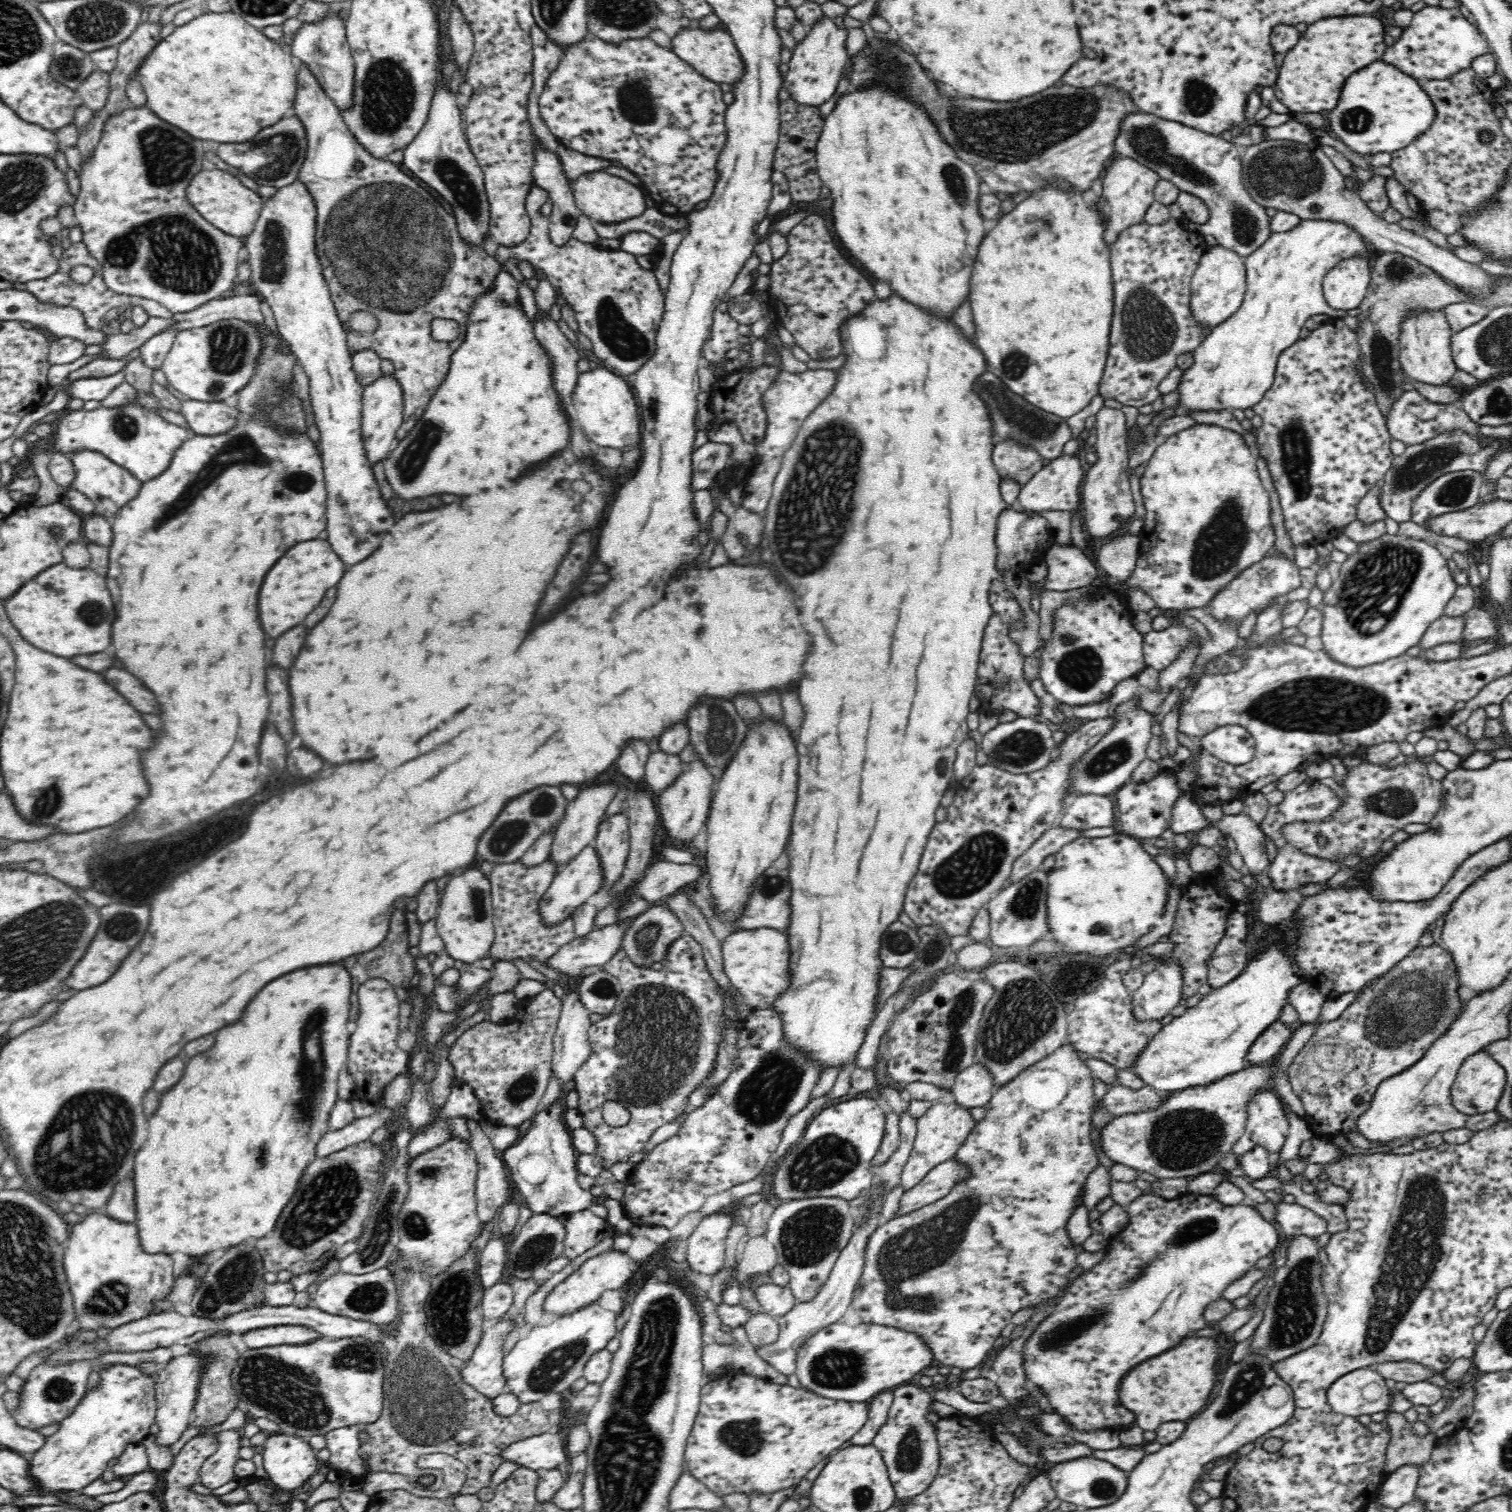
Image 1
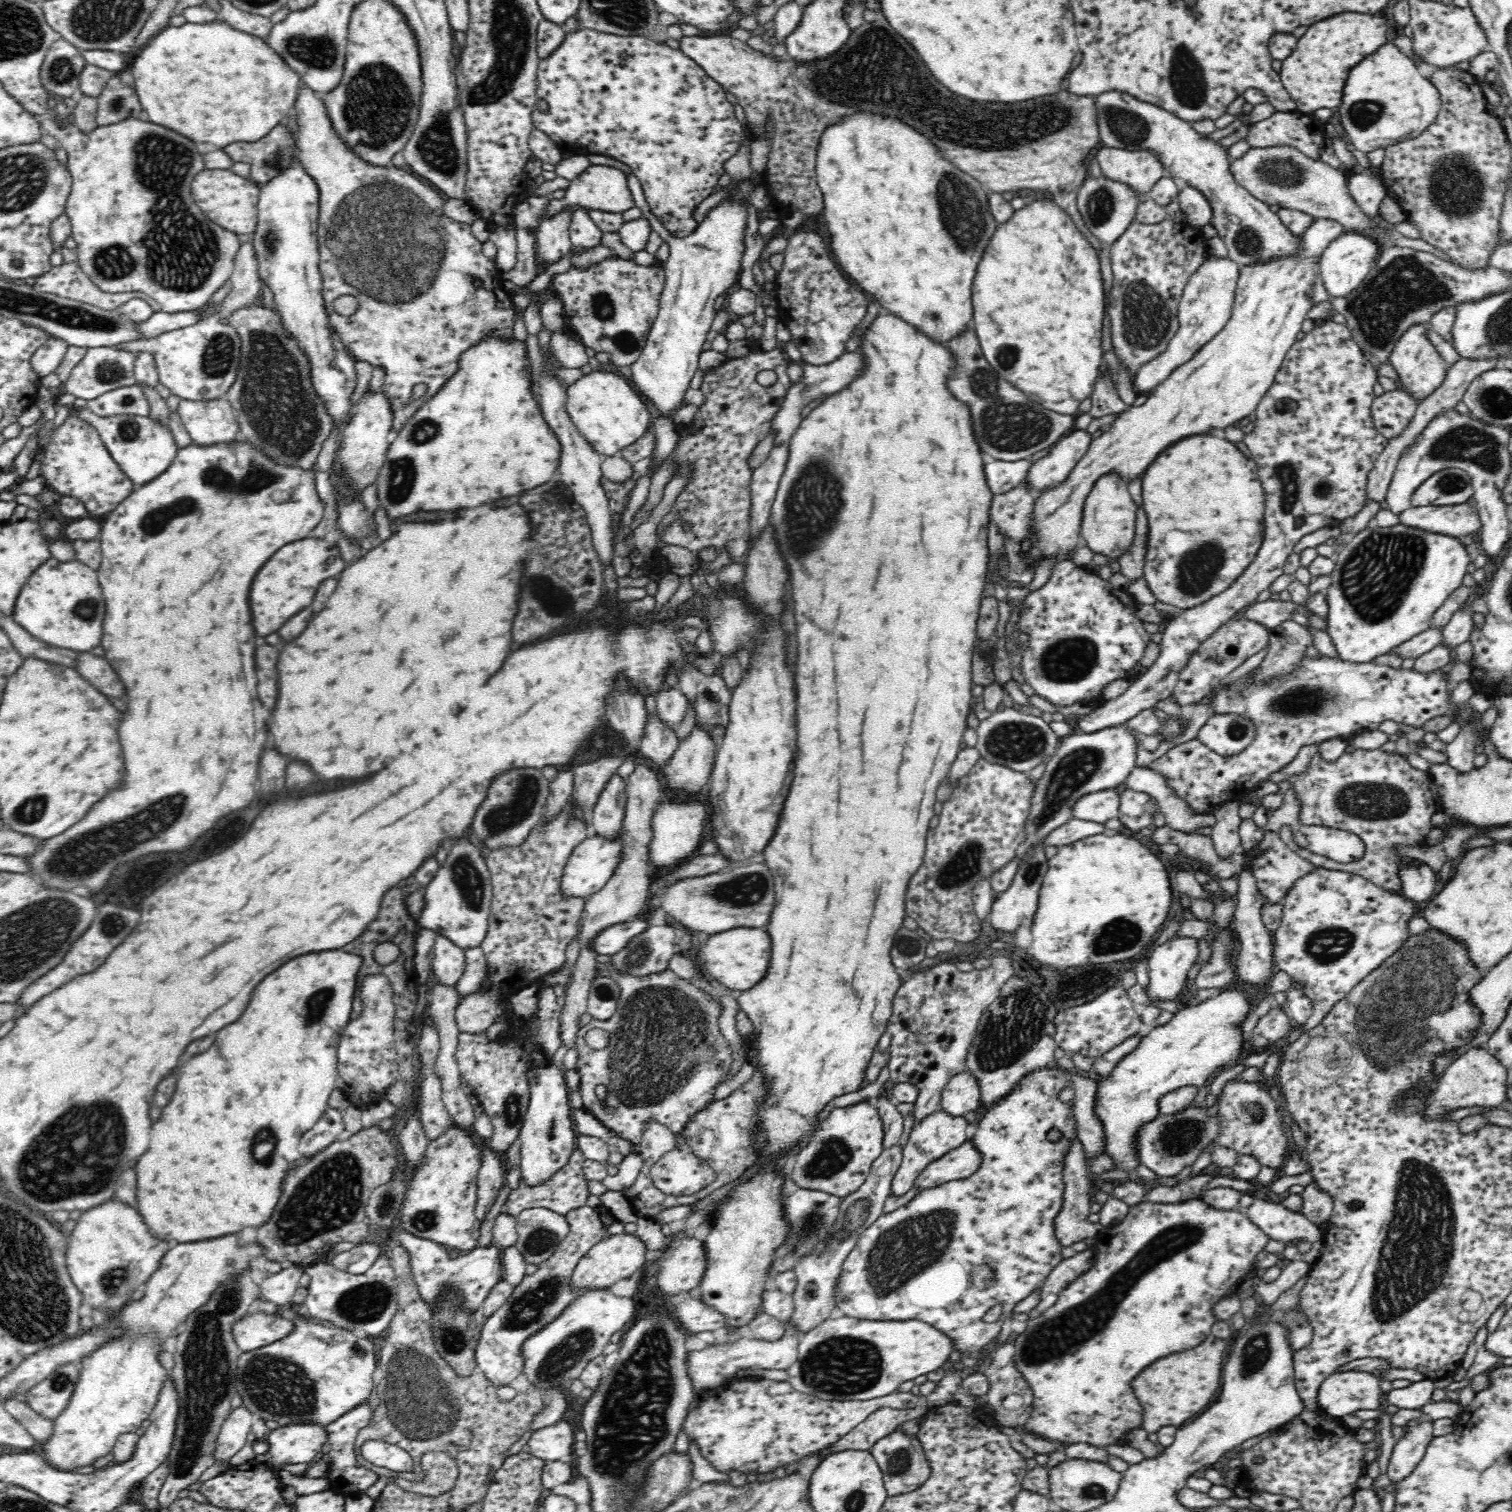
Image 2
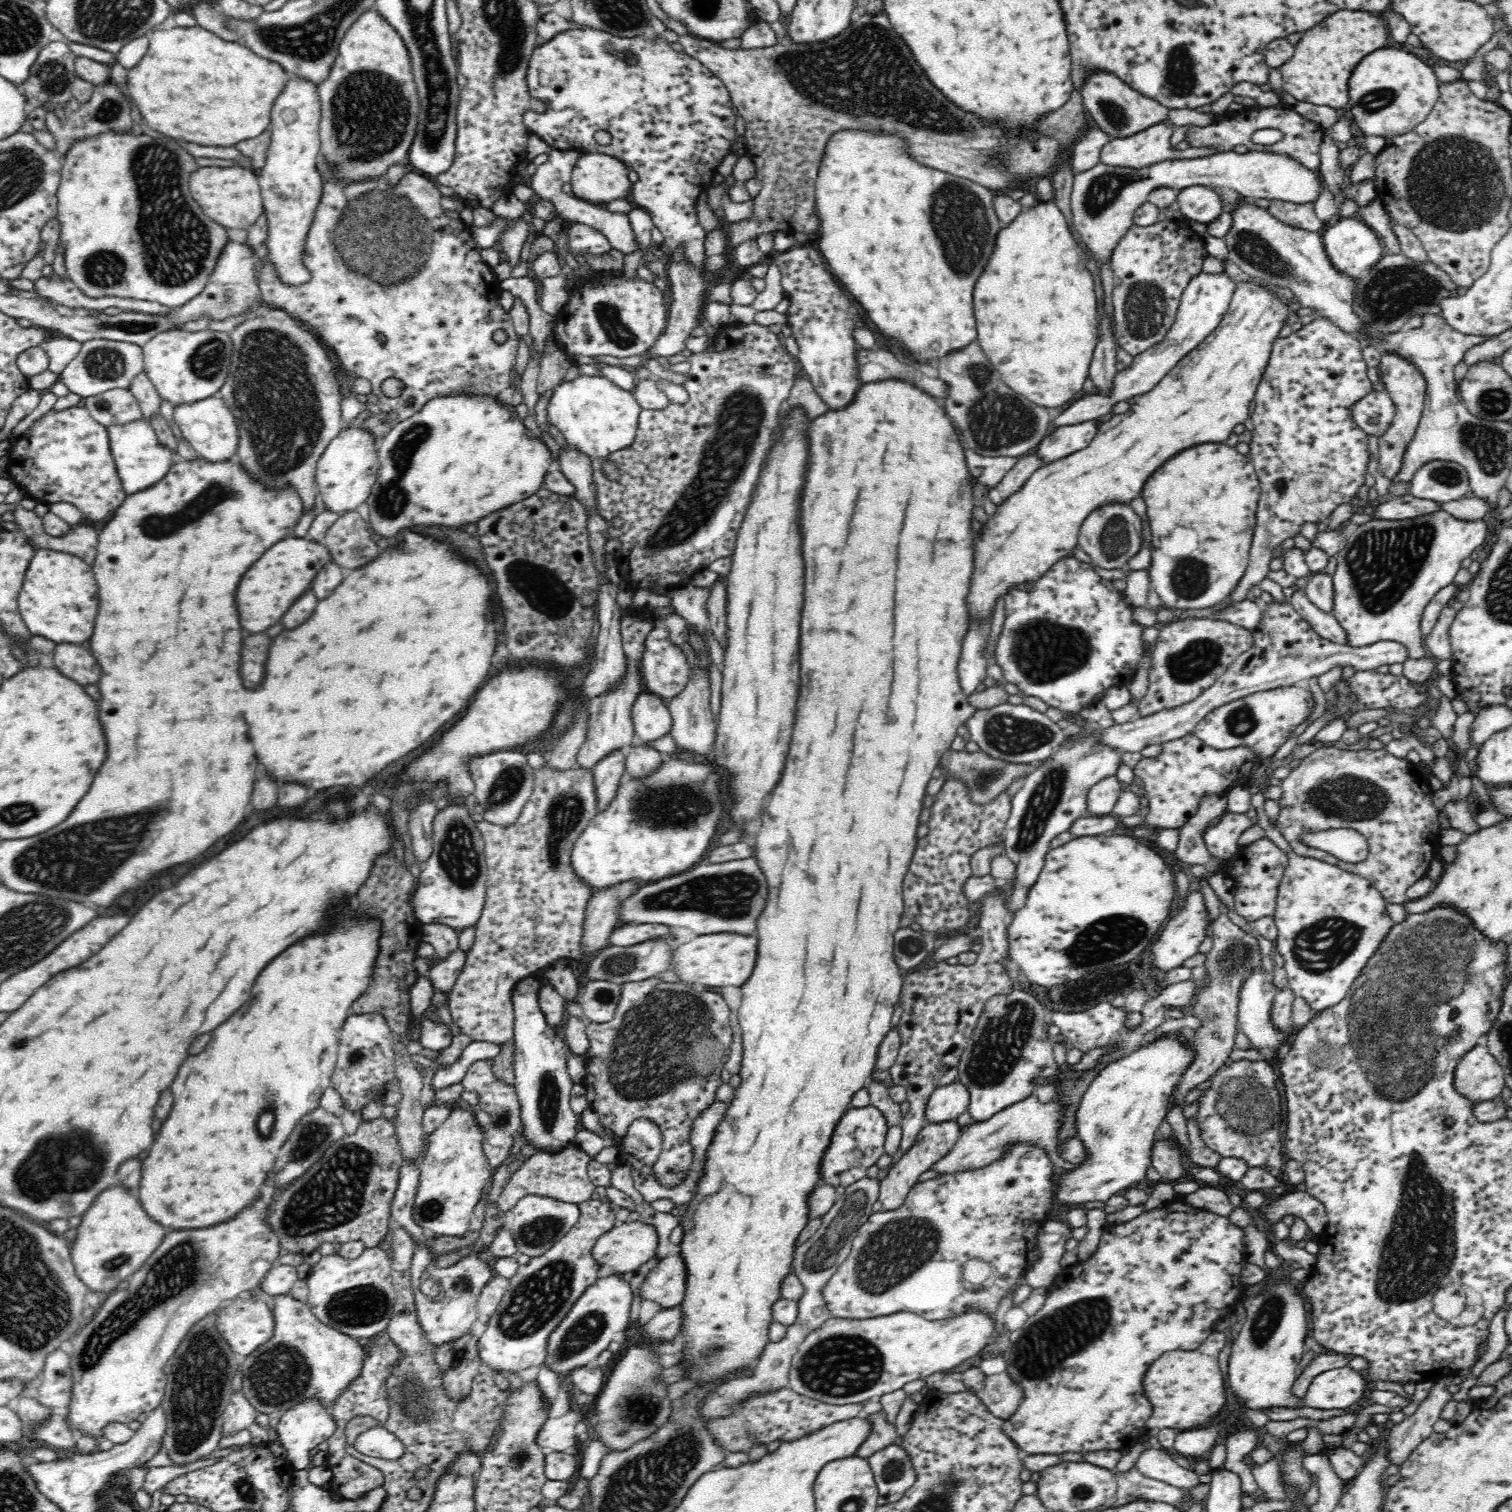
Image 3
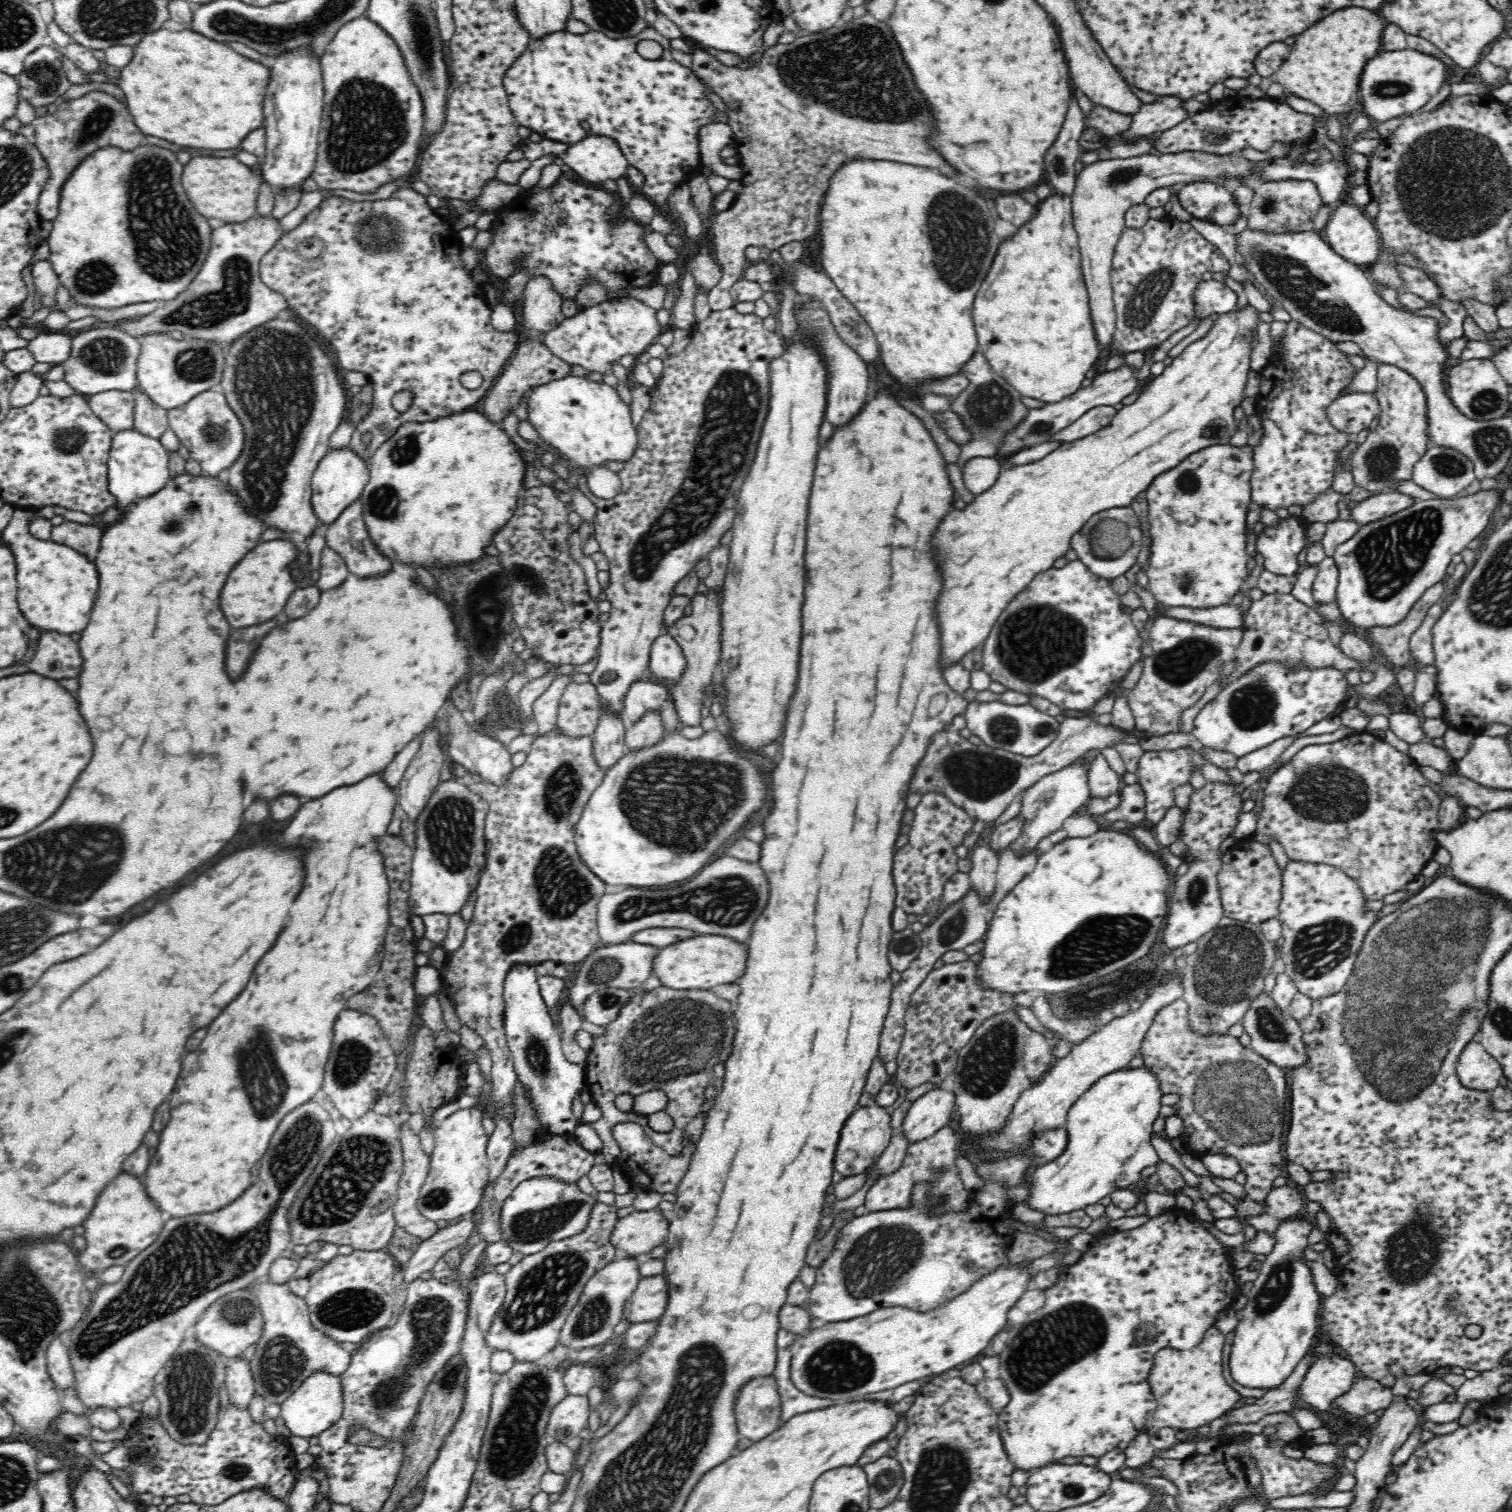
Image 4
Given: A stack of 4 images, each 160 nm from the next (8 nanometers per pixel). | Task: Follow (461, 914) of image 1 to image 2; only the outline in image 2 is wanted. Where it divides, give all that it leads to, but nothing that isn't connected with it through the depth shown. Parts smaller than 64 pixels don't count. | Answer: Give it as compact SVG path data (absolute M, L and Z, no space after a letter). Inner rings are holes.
M466 836L450 848L444 866L439 867L434 880L425 888L426 907L419 920L422 927L436 930L438 935L464 950L481 946L493 901L491 874L478 849L479 846L472 844Z

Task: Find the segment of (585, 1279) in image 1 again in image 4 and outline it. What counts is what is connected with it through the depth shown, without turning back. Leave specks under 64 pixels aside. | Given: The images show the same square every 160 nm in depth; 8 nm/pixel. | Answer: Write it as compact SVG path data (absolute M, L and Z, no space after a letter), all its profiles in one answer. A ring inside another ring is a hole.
M637 1211L618 1219L610 1236L610 1243L618 1256L640 1260L651 1250L665 1242L669 1234L669 1222L658 1211Z

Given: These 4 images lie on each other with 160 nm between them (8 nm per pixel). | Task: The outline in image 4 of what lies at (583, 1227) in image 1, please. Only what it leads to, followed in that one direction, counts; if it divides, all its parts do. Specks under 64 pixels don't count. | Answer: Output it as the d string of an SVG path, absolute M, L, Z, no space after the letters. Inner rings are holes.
M599 1201L594 1202L586 1228L582 1233L564 1240L549 1242L540 1252L524 1255L516 1265L510 1267L505 1274L507 1292L500 1310L494 1317L491 1327L485 1332L485 1341L494 1351L508 1351L514 1355L515 1361L534 1362L543 1361L544 1356L550 1353L558 1344L558 1338L563 1324L574 1305L578 1303L586 1283L610 1261L618 1258L618 1251L610 1243L611 1233L618 1223L619 1208L615 1205L606 1205Z

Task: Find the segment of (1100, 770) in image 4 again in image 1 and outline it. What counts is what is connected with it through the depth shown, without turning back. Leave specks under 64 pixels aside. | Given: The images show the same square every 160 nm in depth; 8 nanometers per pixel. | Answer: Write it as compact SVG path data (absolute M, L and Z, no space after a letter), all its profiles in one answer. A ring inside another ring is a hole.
M1087 793L1071 797L1061 818L1060 827L1090 830L1114 825L1114 802L1108 796Z

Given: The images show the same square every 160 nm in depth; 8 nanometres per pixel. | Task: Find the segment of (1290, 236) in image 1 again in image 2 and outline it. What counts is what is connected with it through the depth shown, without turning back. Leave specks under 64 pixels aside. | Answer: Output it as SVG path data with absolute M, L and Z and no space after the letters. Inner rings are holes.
M1314 219L1302 234L1296 235L1298 252L1294 256L1284 254L1271 258L1270 261L1241 266L1233 311L1226 326L1212 340L1206 342L1188 362L1176 368L1164 382L1155 387L1142 406L1127 407L1123 413L1118 414L1111 426L1104 429L1101 436L1090 443L1086 454L1070 471L1068 478L1061 485L1037 497L1033 510L1033 530L1035 530L1033 538L1036 542L1031 551L1032 556L1043 556L1045 559L1060 554L1061 557L1065 557L1068 552L1080 546L1082 506L1094 482L1102 474L1115 470L1129 483L1136 476L1142 475L1148 464L1152 464L1156 456L1170 444L1186 436L1211 433L1210 428L1222 433L1223 428L1232 426L1234 422L1242 420L1244 416L1256 410L1260 400L1272 386L1286 353L1297 341L1296 334L1300 332L1302 322L1308 318L1308 312L1316 305L1313 302L1313 292L1320 283L1319 266L1322 253L1344 232L1345 228L1338 221Z

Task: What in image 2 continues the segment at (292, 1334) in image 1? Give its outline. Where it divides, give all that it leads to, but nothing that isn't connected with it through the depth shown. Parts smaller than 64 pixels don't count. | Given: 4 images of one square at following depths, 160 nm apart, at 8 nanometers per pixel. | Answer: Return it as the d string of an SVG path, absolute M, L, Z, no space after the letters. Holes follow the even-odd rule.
M263 1306L236 1321L232 1334L239 1349L249 1353L286 1338L294 1329L293 1321L271 1314L268 1307Z

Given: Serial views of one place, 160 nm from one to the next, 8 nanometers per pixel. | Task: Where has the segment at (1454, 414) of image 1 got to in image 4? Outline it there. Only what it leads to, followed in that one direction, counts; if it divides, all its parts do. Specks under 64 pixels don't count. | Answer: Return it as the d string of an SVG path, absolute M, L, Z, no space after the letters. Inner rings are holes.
M1353 392L1334 400L1327 408L1330 422L1338 429L1353 436L1369 428L1381 413L1380 403L1374 393Z

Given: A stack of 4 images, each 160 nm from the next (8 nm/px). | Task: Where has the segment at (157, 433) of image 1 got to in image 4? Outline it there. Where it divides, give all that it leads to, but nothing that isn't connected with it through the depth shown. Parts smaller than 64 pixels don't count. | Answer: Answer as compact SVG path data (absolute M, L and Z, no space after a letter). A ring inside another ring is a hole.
M135 428L114 432L108 465L108 488L119 506L150 496L166 486L169 472L169 456L159 439L140 434Z

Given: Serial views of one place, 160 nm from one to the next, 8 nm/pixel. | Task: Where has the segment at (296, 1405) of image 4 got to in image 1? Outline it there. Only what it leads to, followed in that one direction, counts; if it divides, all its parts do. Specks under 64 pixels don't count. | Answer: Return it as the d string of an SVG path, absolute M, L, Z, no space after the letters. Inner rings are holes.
M274 1432L263 1444L263 1448L257 1458L261 1474L266 1480L277 1488L278 1492L291 1494L292 1491L303 1486L311 1476L318 1471L317 1451L312 1449L303 1437L283 1435Z

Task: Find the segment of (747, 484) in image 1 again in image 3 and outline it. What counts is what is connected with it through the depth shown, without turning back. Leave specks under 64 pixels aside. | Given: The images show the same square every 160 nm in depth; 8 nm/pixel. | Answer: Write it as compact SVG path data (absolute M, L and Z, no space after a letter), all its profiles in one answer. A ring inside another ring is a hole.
M858 347L856 369L858 369L858 378L856 379L861 383L886 380L886 378L903 378L939 400L943 400L946 396L946 383L942 379L928 378L912 363L898 361L892 353L888 353L884 349L872 351Z

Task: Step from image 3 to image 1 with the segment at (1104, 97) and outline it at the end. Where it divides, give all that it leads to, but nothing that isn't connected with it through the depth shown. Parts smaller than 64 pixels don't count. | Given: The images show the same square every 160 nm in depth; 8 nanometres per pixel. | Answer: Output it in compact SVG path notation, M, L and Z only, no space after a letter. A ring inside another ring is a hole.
M1132 113L1122 121L1122 130L1116 138L1116 152L1121 157L1130 158L1146 168L1154 169L1161 179L1174 183L1181 192L1196 196L1209 208L1209 220L1206 224L1190 222L1186 227L1189 231L1200 233L1203 237L1214 236L1218 244L1229 248L1245 257L1262 246L1270 232L1271 217L1265 208L1256 203L1246 191L1242 178L1242 160L1236 145L1226 142L1219 136L1210 136L1204 132L1189 128L1184 124L1164 120L1148 113Z

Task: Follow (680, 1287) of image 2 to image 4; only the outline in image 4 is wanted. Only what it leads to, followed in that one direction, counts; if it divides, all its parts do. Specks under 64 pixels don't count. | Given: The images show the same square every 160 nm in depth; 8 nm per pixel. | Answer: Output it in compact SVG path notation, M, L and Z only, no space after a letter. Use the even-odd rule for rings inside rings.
M666 1272L656 1276L641 1276L636 1290L625 1304L624 1320L632 1323L657 1320L669 1301L669 1282Z

